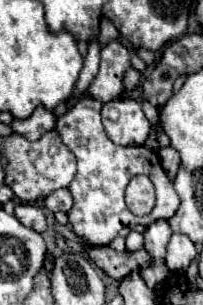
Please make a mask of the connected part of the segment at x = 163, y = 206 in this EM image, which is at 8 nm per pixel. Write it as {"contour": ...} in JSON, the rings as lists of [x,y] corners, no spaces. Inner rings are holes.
{"contour":[[[85,95],[65,115],[61,115],[57,119],[57,133],[61,135],[61,139],[67,145],[67,149],[77,157],[77,175],[75,175],[75,179],[69,185],[69,191],[71,191],[71,197],[73,197],[73,207],[67,211],[69,225],[79,237],[85,237],[93,245],[107,245],[109,241],[113,241],[117,237],[117,233],[121,231],[123,225],[151,225],[157,219],[169,219],[179,207],[179,197],[177,197],[177,193],[173,189],[173,181],[165,175],[165,169],[161,167],[159,155],[153,149],[145,147],[145,145],[129,145],[129,147],[115,145],[105,135],[105,129],[103,129],[103,123],[101,123],[101,115],[99,115],[101,113],[101,105],[103,105],[101,101]],[[133,175],[147,175],[153,181],[155,189],[157,189],[155,209],[149,215],[143,215],[143,217],[133,215],[125,207],[125,199],[123,199],[125,187],[127,187],[127,183],[131,181]]]}

